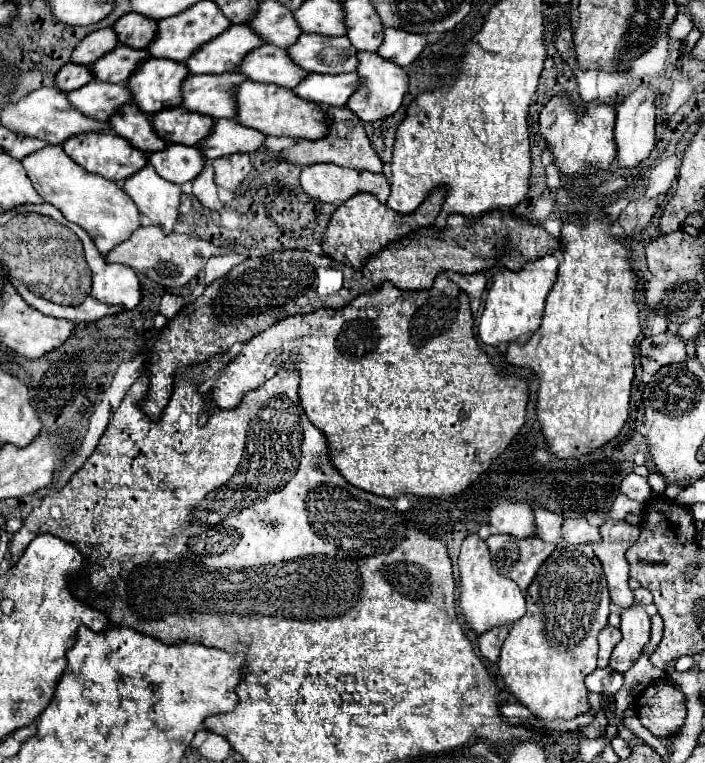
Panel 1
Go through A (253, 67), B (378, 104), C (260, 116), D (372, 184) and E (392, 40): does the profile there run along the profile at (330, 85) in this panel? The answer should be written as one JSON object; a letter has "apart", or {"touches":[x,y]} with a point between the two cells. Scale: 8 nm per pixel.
{"A":{"touches":[299,80]},"B":{"touches":[356,88]},"C":{"touches":[307,99]},"D":"apart","E":"apart"}

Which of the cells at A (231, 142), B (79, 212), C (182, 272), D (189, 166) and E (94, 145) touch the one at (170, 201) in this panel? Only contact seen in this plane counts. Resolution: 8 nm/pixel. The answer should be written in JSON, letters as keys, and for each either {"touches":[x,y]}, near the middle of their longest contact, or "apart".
{"A":"apart","B":{"touches":[130,198]},"C":{"touches":[162,228]},"D":{"touches":[160,175]},"E":{"touches":[135,171]}}

